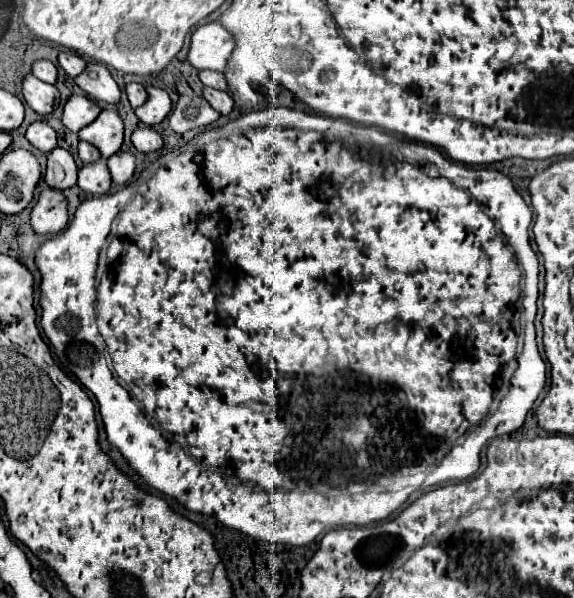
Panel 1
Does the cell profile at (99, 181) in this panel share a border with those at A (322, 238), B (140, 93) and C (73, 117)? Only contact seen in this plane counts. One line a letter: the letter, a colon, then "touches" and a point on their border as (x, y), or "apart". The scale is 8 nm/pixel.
A: touches (98, 195)
B: apart
C: apart

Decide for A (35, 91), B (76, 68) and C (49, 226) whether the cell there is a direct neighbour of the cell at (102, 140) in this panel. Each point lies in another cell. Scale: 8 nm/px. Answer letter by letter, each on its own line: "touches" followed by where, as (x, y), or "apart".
A: apart
B: apart
C: apart

